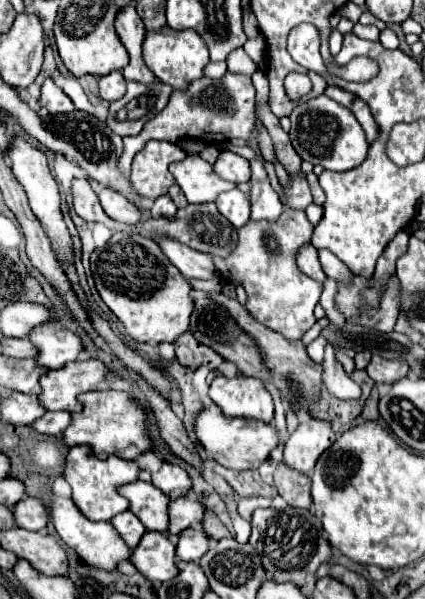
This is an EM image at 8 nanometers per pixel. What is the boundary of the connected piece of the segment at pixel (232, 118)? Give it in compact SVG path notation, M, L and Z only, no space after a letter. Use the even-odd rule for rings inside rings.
M225 73L221 79L209 79L205 77L205 87L189 87L189 89L177 89L173 91L167 107L157 113L139 135L123 137L123 153L117 161L117 167L125 179L131 175L131 161L135 153L139 153L147 141L151 139L163 139L163 141L179 141L183 137L203 139L205 143L221 143L225 139L241 137L249 139L253 131L253 107L255 107L255 87L251 83L251 77L237 75L237 73ZM205 133L205 135L203 135Z

